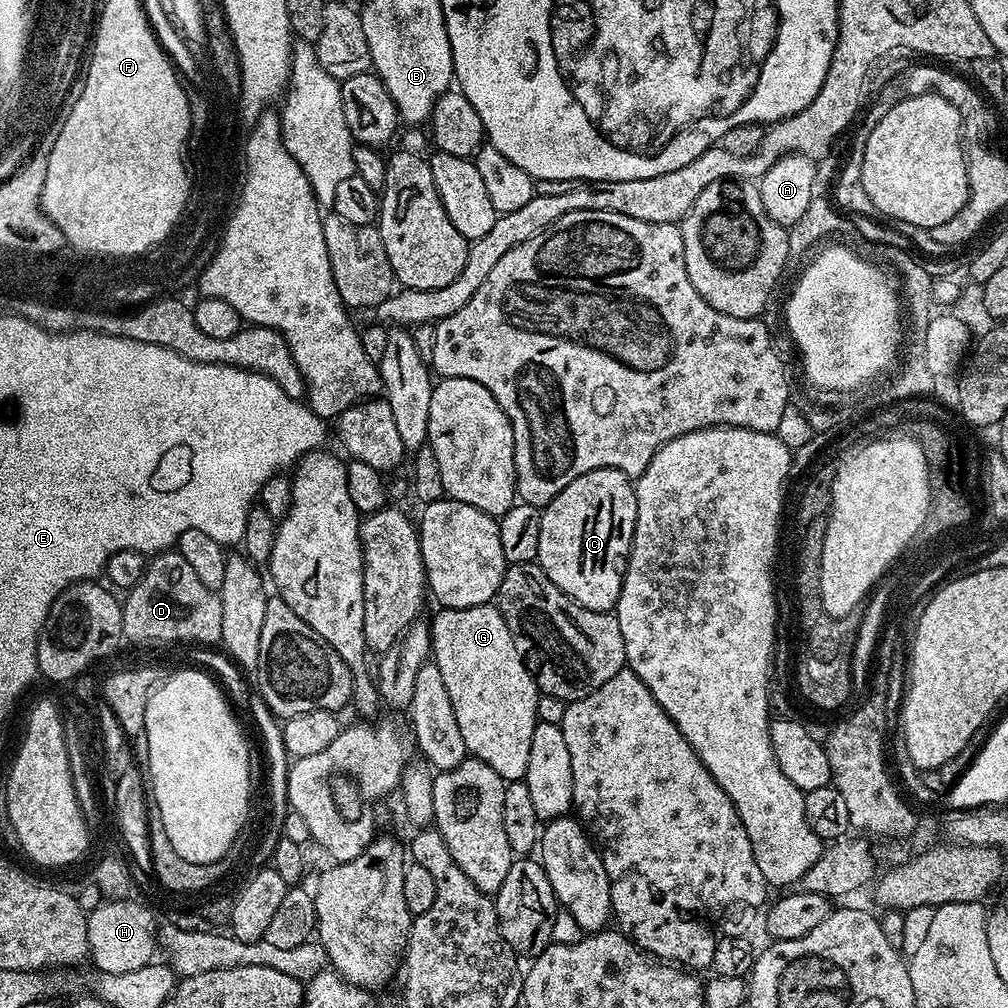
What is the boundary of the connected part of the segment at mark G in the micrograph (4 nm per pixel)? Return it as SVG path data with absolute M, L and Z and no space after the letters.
M495 603L479 604L469 608L440 608L437 616L430 620L432 629L432 651L431 659L442 670L442 679L446 681L446 690L450 693L450 702L454 706L454 718L458 718L458 730L462 733L462 742L466 742L466 750L469 757L486 762L494 774L498 774L506 782L523 780L526 774L526 766L530 763L530 738L534 738L534 726L538 723L536 719L536 698L538 689L536 680L530 674L530 670L524 664L524 657L516 649L514 638L510 634L510 626L506 626L506 618L502 618L500 609Z

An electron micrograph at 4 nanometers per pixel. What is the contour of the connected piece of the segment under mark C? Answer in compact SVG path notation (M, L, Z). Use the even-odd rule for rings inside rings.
M613 468L590 470L590 474L582 474L578 478L574 478L574 482L570 482L570 486L566 486L566 490L562 490L551 502L545 504L540 517L542 518L542 526L538 533L538 554L535 563L540 565L540 569L544 571L546 578L550 578L550 582L554 582L554 586L558 586L558 590L562 590L570 599L578 602L584 608L598 610L599 612L612 612L618 602L618 594L622 590L624 571L628 565L628 555L632 549L632 535L636 521L636 490L630 477Z

